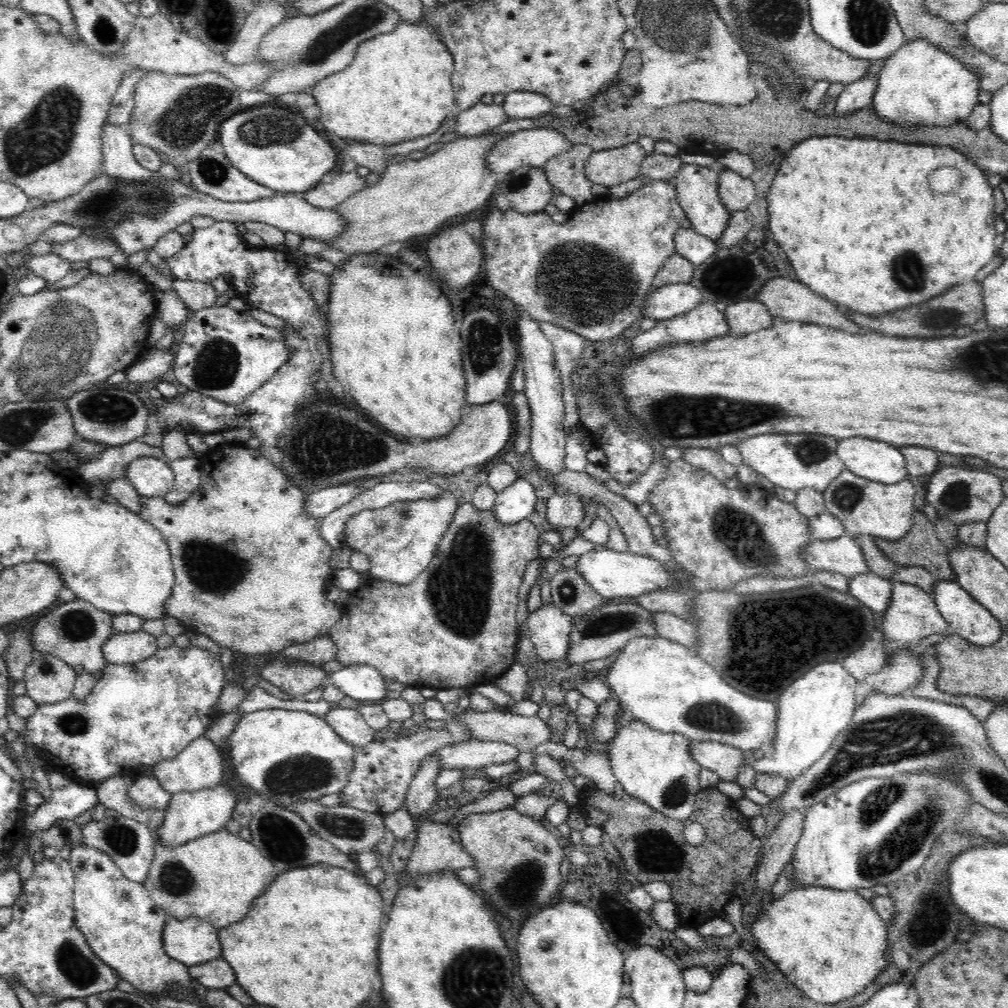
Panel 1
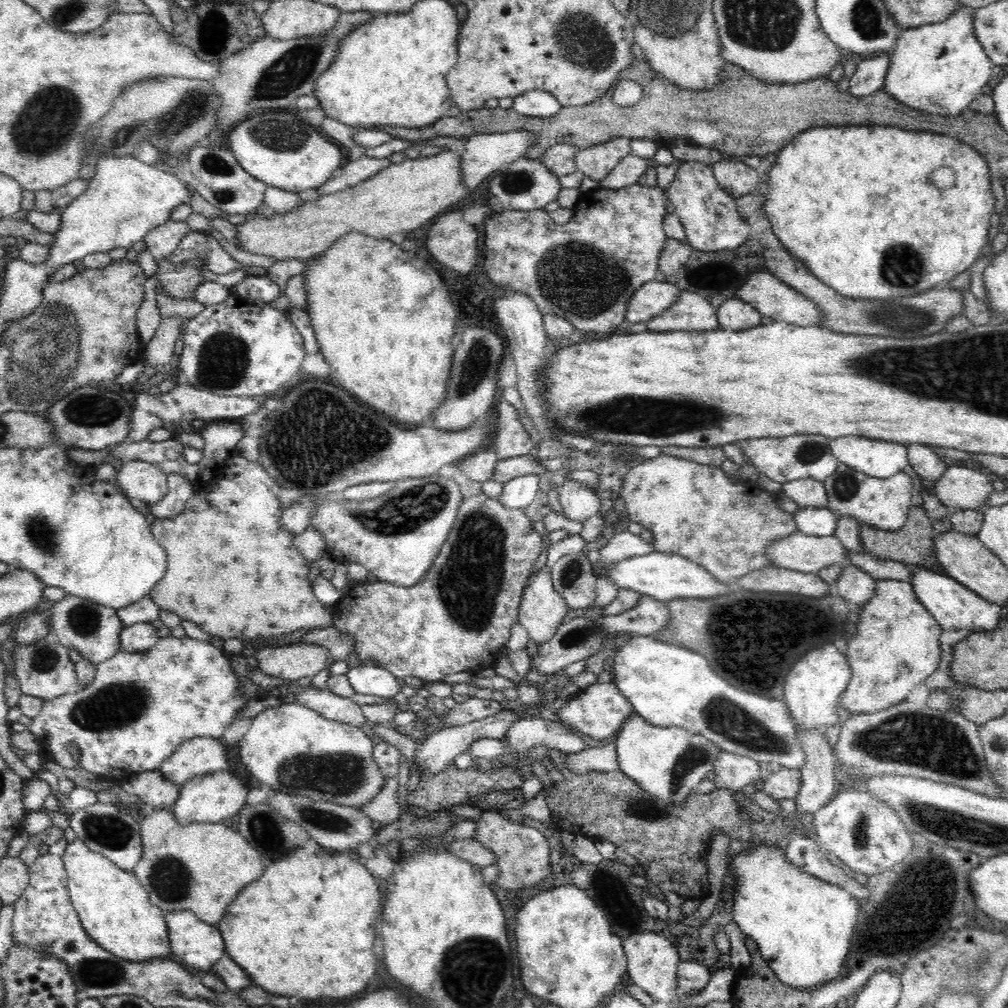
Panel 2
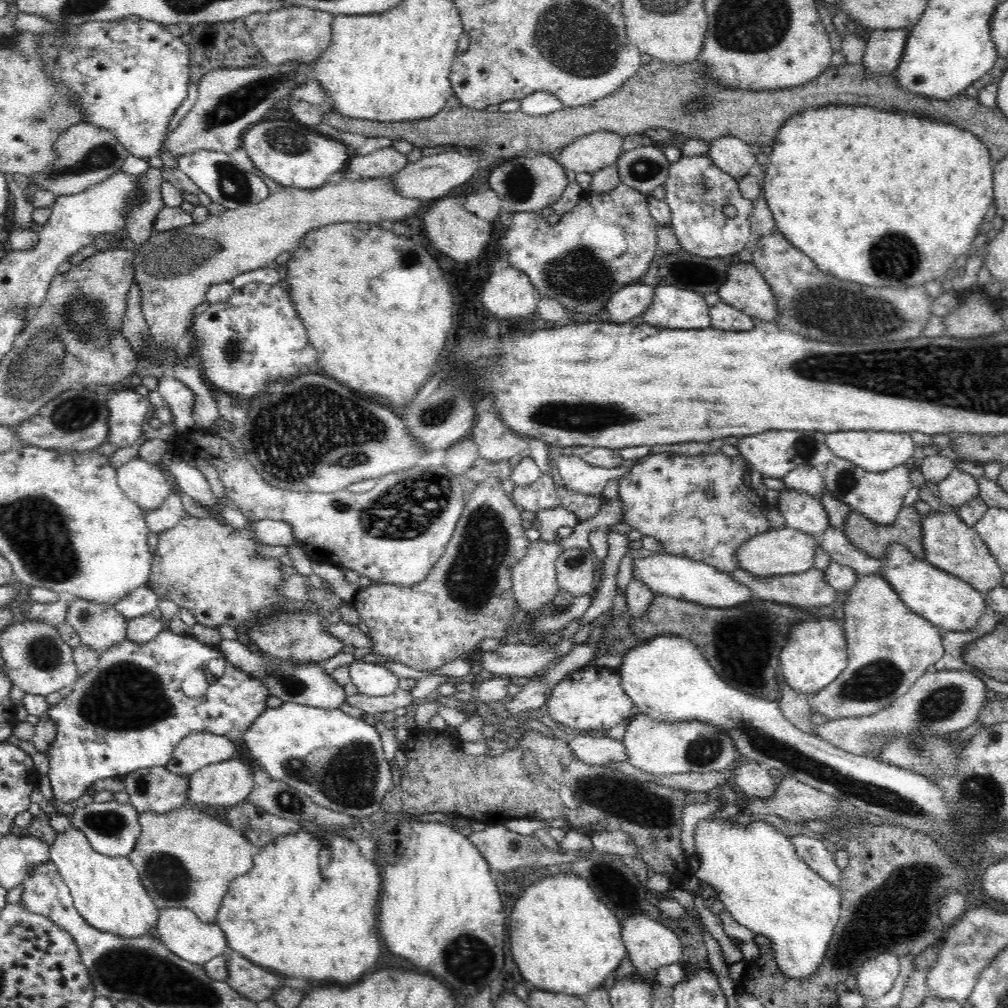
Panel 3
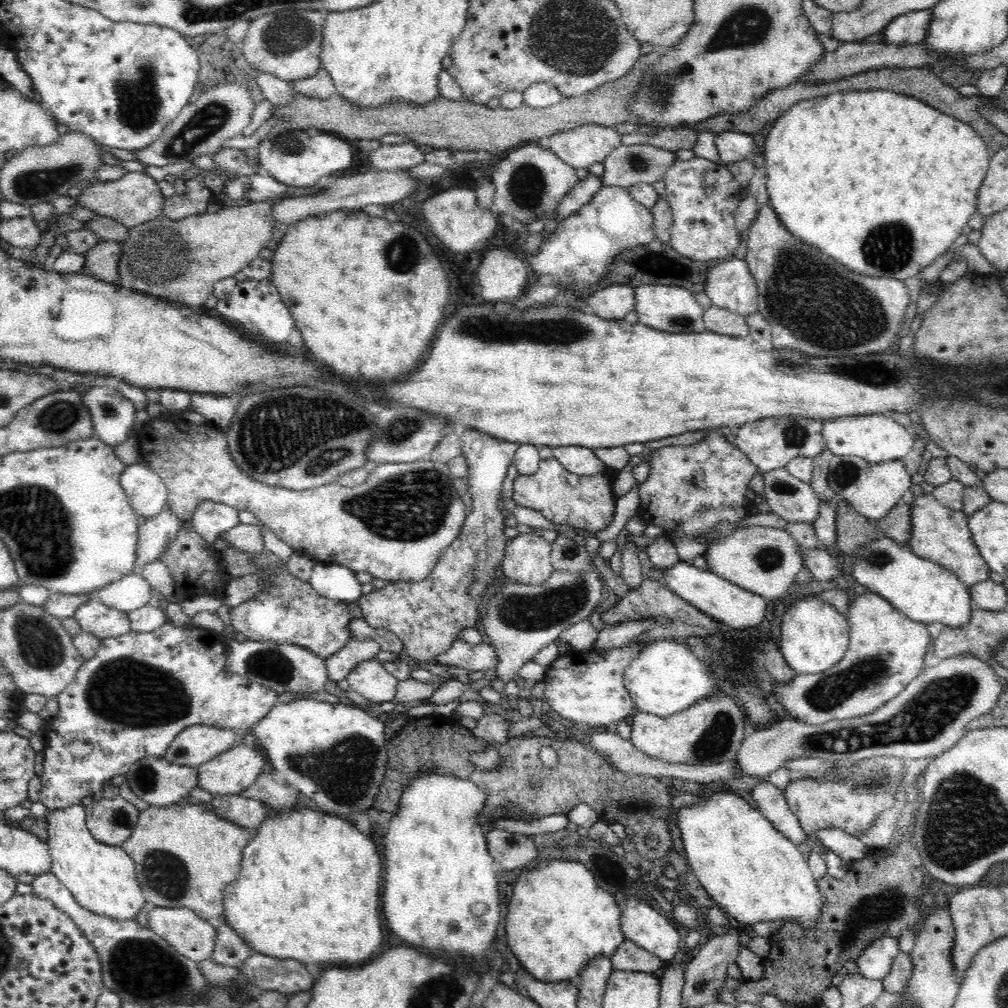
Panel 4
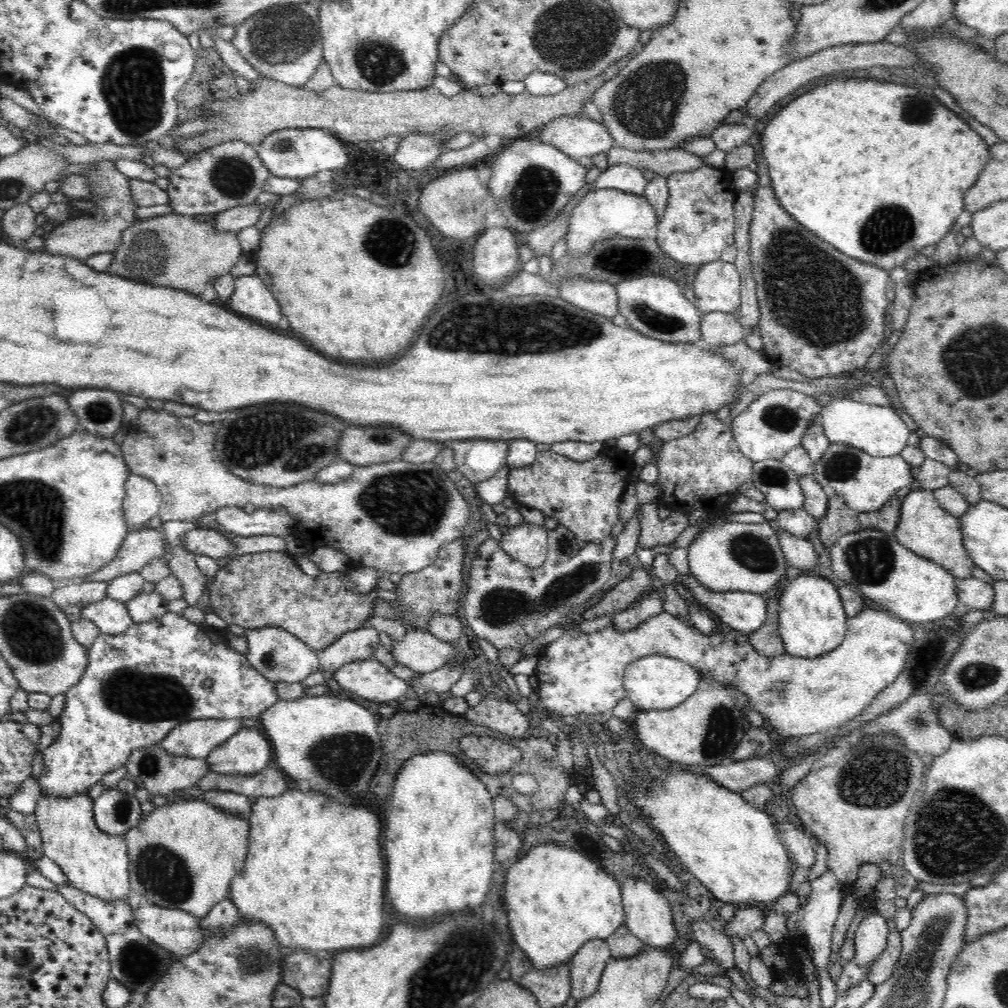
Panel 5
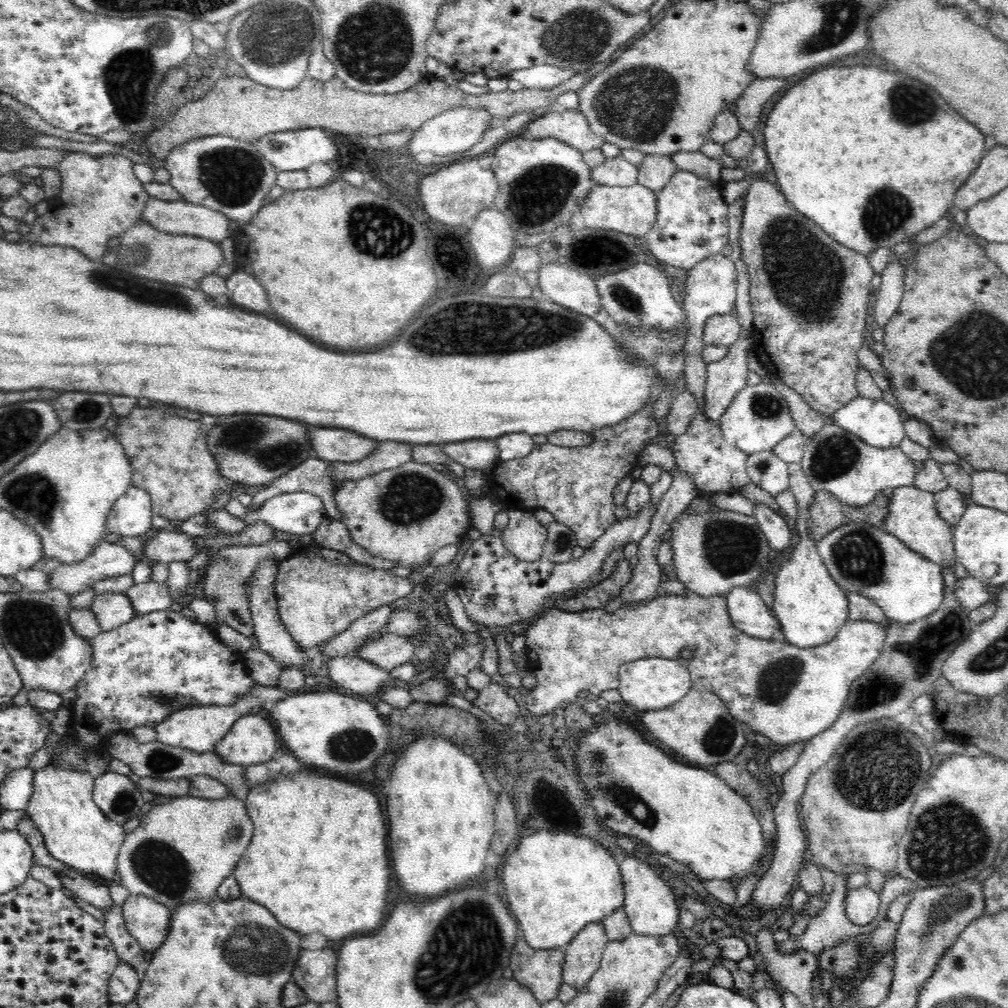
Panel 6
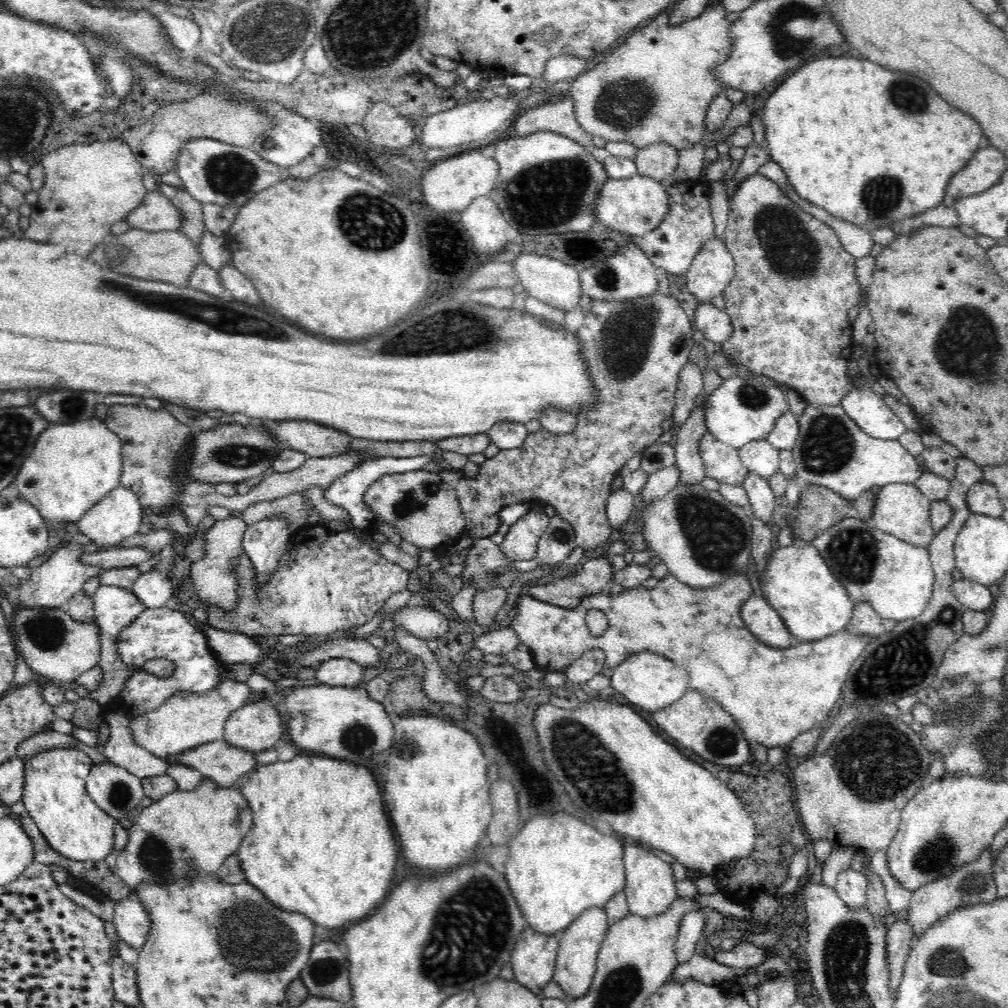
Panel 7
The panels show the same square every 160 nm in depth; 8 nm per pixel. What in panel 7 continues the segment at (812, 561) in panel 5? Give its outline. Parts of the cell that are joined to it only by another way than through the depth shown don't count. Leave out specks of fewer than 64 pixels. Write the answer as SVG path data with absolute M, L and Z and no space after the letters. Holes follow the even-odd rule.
M748 472L743 487L746 489L750 500L751 510L755 518L759 518L768 526L774 525L774 507L776 496L771 489L768 480L764 480L759 474Z

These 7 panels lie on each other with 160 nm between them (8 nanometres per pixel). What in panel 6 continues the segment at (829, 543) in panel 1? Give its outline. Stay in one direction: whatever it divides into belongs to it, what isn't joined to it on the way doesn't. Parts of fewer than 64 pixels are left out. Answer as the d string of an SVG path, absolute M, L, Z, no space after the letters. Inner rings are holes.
M714 506L710 508L710 511L701 515L692 515L686 510L676 516L676 520L670 524L668 530L673 532L668 540L671 540L674 550L673 564L677 577L690 591L704 598L722 596L736 587L749 587L752 582L758 580L758 576L768 572L770 563L773 561L772 548L754 515L719 510Z

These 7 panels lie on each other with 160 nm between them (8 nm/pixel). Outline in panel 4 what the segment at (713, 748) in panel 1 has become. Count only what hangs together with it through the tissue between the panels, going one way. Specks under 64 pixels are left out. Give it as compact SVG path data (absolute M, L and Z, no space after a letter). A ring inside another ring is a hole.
M768 780L751 789L757 809L795 846L804 844L808 833L801 827L798 817L790 810L783 791Z

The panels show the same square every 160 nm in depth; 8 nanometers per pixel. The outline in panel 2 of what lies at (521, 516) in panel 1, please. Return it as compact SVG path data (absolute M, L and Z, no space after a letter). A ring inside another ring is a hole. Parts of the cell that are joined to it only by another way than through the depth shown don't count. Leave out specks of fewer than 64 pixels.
M524 474L524 476L516 476L505 482L502 492L499 494L500 503L506 509L526 509L536 499L538 481L539 477L535 474Z

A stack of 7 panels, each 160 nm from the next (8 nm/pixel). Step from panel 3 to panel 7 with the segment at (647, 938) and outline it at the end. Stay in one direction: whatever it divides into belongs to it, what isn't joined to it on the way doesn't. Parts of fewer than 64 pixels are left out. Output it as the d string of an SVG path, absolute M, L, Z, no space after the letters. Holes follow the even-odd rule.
M627 841L624 847L625 888L630 915L642 918L653 918L667 912L678 898L676 878L670 864L663 862L648 852L648 847L638 842Z

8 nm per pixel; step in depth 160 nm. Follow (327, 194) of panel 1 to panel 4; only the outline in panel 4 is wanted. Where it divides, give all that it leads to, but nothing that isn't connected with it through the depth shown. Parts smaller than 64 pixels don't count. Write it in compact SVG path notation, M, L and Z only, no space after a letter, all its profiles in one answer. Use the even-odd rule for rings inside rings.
M412 141L382 145L378 150L370 152L370 169L376 171L405 169L425 162L425 154L418 149L418 145Z

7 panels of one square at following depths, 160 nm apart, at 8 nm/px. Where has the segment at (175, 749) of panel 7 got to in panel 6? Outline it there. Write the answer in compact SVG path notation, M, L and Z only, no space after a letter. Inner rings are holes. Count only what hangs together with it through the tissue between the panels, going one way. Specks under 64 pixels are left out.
M257 684L246 698L240 698L236 704L219 704L214 706L186 706L180 708L178 712L170 714L164 722L160 722L156 726L157 741L168 746L176 746L184 749L191 750L192 752L212 752L215 750L217 742L228 734L230 728L234 726L234 722L242 716L246 716L248 712L252 712L254 706L271 706L275 702L284 700L288 696L292 696L294 691L284 691L278 687L266 687Z

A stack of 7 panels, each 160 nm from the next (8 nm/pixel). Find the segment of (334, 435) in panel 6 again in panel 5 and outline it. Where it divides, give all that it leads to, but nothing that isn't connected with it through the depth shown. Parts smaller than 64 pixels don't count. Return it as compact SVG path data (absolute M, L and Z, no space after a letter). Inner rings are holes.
M396 426L348 427L339 441L337 458L357 467L398 461L414 442Z

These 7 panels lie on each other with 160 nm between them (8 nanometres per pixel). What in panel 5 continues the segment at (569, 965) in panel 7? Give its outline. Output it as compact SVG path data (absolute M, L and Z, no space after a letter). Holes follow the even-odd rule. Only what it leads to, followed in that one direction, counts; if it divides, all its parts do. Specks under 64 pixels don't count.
M606 940L586 942L570 961L571 996L577 1001L590 998L599 988L602 972L611 958Z

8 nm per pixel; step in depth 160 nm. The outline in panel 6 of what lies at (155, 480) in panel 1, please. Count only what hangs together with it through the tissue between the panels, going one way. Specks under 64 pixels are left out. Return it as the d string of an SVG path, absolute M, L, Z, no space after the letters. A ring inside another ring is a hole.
M130 485L115 503L106 519L108 533L120 536L147 537L151 534L152 498L148 491Z

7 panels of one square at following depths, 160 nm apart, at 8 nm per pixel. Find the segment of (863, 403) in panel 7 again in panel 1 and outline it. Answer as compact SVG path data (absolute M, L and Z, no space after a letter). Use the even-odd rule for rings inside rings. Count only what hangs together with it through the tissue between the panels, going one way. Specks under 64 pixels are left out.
M853 437L839 442L836 454L846 468L860 478L882 484L898 484L909 472L900 448Z

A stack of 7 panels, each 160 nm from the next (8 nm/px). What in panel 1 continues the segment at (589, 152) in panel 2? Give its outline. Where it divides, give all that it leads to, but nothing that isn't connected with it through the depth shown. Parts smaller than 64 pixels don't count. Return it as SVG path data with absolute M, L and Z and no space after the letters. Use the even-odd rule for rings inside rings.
M638 142L608 150L593 151L584 173L594 184L616 186L638 178L640 167L647 156Z

